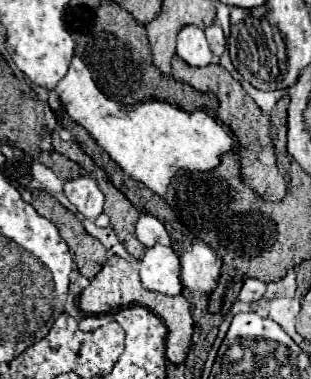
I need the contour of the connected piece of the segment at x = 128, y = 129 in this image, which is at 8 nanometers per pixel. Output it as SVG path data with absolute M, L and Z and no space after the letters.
M73 58L69 72L55 86L67 114L81 124L101 148L123 168L125 174L143 182L149 190L163 196L171 184L171 178L183 170L191 174L195 170L207 172L221 164L221 156L233 150L231 132L207 116L203 110L185 112L169 102L145 102L137 108L124 111L120 104L107 98L91 78L89 68L81 58Z

